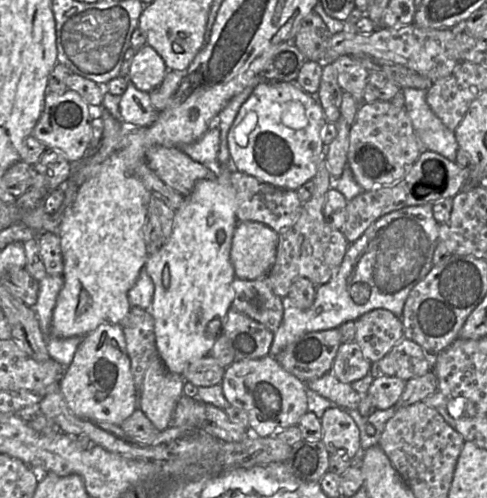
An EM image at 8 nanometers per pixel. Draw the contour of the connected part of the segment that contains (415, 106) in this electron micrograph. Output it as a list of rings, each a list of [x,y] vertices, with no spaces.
[[[406,87],[401,91],[405,97],[404,107],[423,147],[456,163],[459,146],[454,132],[430,108],[426,101],[426,90]]]

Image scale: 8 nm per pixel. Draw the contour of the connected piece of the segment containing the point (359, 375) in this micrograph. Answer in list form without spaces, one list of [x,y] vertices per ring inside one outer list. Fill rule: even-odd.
[[[355,341],[342,343],[337,351],[332,372],[339,381],[351,384],[366,377],[370,373],[371,364]]]

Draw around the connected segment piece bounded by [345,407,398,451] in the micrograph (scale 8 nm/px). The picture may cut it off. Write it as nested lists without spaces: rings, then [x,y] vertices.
[[[390,407],[388,409],[377,409],[368,417],[362,416],[358,409],[345,409],[353,418],[360,430],[361,449],[367,450],[371,446],[379,443],[382,432],[388,420],[395,415],[398,409]]]

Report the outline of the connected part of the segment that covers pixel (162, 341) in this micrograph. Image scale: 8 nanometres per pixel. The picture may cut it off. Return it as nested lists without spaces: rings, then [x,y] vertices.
[[[231,165],[223,166],[218,172],[215,172],[215,177],[210,179],[202,179],[196,182],[192,192],[188,196],[184,197],[181,206],[174,212],[174,227],[171,236],[166,242],[163,243],[158,252],[147,257],[147,260],[144,264],[144,270],[154,283],[154,294],[149,311],[154,321],[154,334],[157,354],[167,370],[177,375],[182,376],[192,362],[209,354],[209,351],[213,347],[215,341],[223,332],[225,318],[234,299],[235,292],[232,287],[232,282],[236,276],[230,260],[230,251],[234,231],[239,221],[236,217],[236,192],[230,181],[231,169]]]

